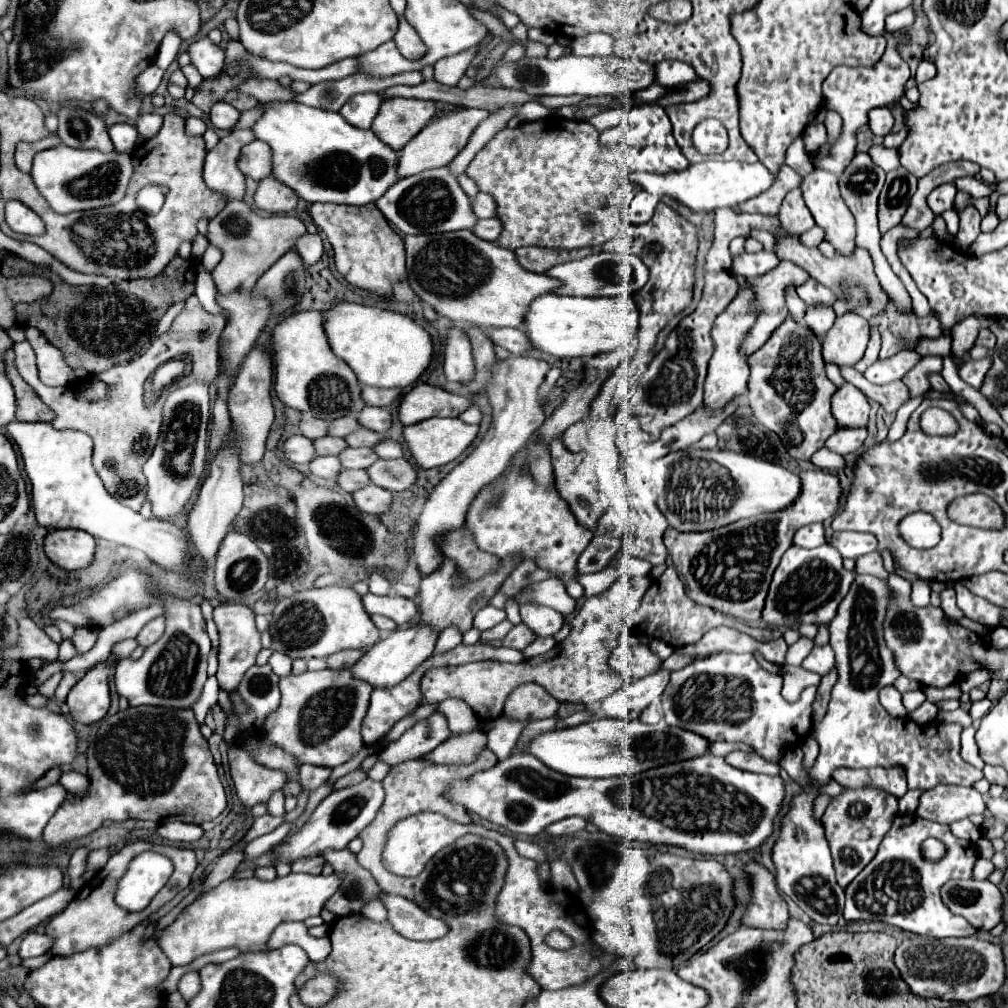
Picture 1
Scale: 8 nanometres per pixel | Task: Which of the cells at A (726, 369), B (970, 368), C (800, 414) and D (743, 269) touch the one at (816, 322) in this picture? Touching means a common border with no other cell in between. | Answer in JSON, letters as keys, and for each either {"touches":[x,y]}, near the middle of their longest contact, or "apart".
{"A":"apart","B":"apart","C":{"touches":[811,328]},"D":"apart"}

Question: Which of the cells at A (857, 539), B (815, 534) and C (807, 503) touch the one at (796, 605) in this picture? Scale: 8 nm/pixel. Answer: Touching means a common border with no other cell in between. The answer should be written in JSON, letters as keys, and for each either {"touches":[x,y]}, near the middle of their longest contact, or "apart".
{"A":{"touches":[836,549]},"B":{"touches":[808,548]},"C":{"touches":[770,582]}}

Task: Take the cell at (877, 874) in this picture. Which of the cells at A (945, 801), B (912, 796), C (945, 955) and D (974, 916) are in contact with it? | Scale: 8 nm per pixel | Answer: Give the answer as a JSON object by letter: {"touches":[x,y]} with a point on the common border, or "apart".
{"A":{"touches":[931,820]},"B":{"touches":[906,813]},"C":{"touches":[939,938]},"D":{"touches":[948,908]}}

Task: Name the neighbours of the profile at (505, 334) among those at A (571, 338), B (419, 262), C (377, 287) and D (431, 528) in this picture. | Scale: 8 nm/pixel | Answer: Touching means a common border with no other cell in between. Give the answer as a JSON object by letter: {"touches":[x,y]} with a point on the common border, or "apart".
{"A":{"touches":[527,338]},"B":{"touches":[502,327]},"C":"apart","D":{"touches":[519,354]}}

